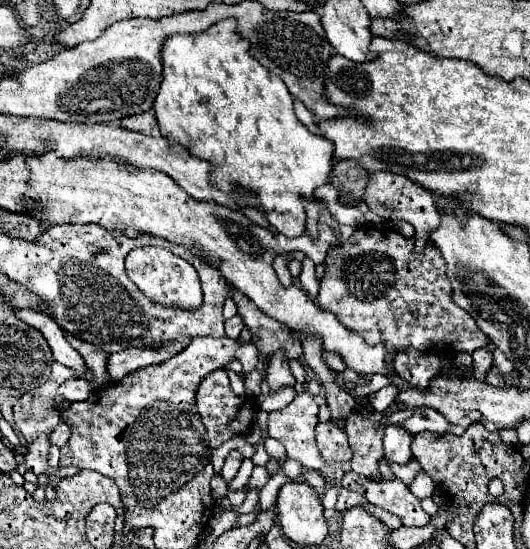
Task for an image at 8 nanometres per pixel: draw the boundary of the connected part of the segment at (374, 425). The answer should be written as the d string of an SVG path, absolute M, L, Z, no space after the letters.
M390 407L384 413L372 411L368 417L362 417L360 413L352 413L352 417L346 421L348 443L352 449L350 467L354 473L368 477L378 473L378 463L384 459L384 449L382 449L384 427L378 421L384 415L390 415L392 411L394 407Z

